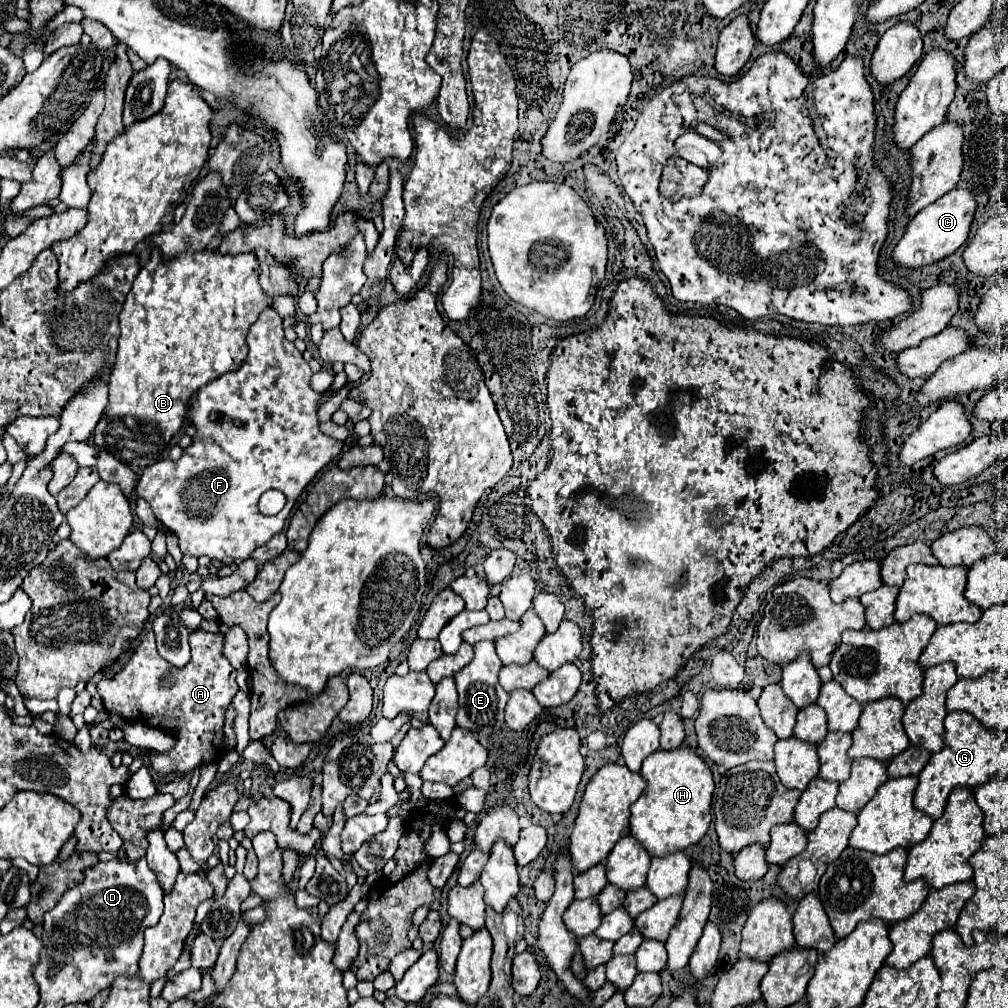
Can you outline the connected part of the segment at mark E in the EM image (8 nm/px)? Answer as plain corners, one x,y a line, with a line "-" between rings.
482,640
474,644
472,662
454,676
460,696
460,710
456,714
456,724
482,738
488,738
490,734
498,732
504,726
504,706
508,702
508,692
498,684
500,668
502,662
494,650
494,642

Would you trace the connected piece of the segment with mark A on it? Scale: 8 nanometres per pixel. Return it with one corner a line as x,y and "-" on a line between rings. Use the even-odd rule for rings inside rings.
194,630
190,634
192,658
188,666
176,670
160,658
154,634
148,632
134,648
122,670
98,682
98,692
106,712
120,714
126,722
142,722
150,728
160,728
174,734
176,744
168,752
146,754
150,758
150,768
160,776
168,776
172,772
186,776
198,766
220,762
220,758
226,754
224,712
230,700
236,696
238,684
236,670
222,656
222,642
224,634
-
164,678
170,678
172,686
162,686

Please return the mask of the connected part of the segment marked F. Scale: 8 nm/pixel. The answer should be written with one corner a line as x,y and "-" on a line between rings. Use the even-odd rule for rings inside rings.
266,308
250,326
248,348
248,356
240,370
218,376
190,398
186,420
192,420
196,428
192,444
184,448
178,460
160,460
148,466
136,486
136,494
146,498
154,516
178,536
182,552
196,558
250,558
258,546
284,530
284,522
306,484
334,460
344,446
340,440
320,432
318,402
322,394
310,388
310,366
298,348
286,340
282,318
272,308
-
270,488
286,496
286,508
276,516
264,516
258,510
258,498

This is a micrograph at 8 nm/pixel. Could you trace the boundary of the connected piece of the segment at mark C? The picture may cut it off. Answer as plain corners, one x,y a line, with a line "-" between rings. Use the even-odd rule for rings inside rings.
952,190
932,202
928,208
920,210
908,224
904,236
892,250
892,260
896,266
904,268
922,268
928,264
936,264
942,258
956,252
968,238
968,230
974,218
976,202
974,194
968,190

